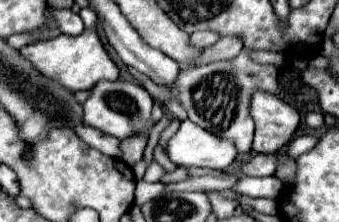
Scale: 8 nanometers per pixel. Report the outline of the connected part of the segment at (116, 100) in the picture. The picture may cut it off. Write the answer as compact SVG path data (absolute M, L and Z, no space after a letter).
M100 81L94 89L90 99L84 103L84 123L90 127L96 127L108 135L114 135L118 139L130 139L138 133L148 131L152 121L152 97L150 93L136 83L130 81Z

